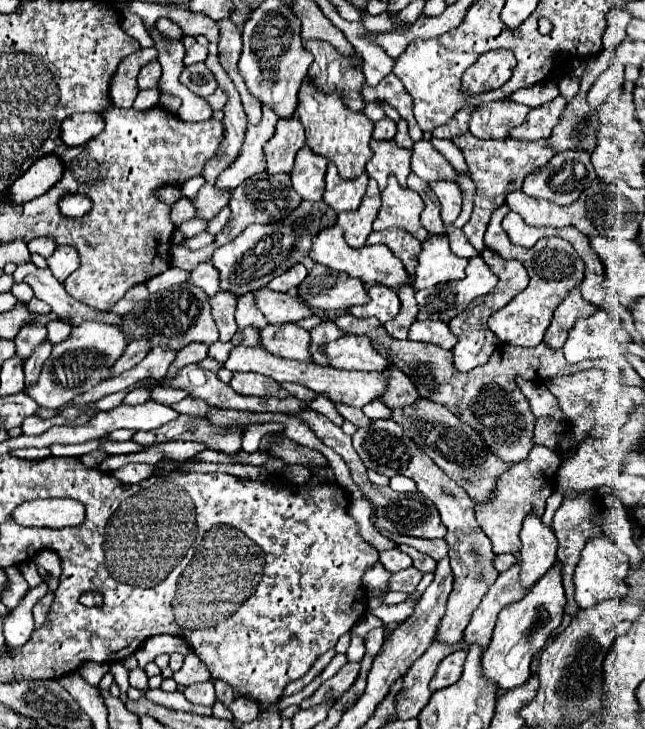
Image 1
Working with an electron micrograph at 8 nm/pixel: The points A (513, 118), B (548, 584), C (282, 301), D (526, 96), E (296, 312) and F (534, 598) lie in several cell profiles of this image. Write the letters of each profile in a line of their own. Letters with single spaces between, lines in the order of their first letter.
A
B F
C E
D

